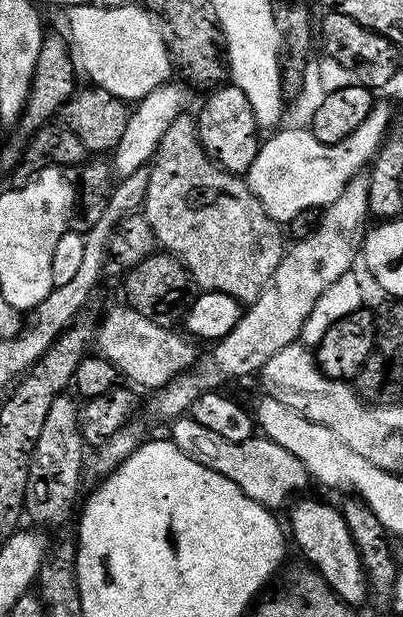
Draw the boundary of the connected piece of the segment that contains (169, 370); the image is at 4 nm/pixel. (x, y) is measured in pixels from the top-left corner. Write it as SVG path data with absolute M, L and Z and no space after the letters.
M120 302L104 314L103 321L98 321L93 344L98 355L113 362L120 377L127 379L128 376L143 388L158 390L196 363L195 348L190 344L192 341L182 331L170 332L167 328L170 327L166 323L152 318L148 313L138 312L130 304Z

